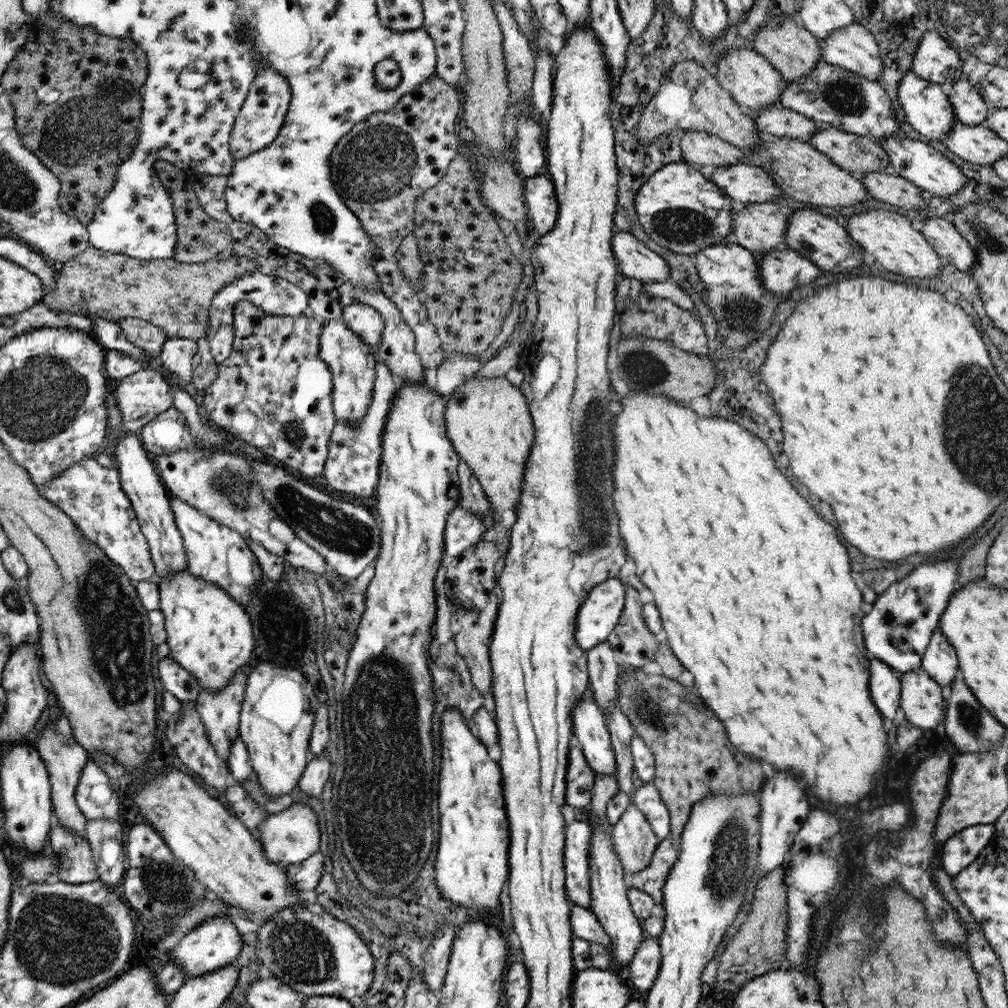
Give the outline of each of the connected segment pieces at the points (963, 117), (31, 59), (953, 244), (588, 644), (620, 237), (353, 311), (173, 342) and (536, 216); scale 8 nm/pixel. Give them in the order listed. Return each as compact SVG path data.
M962 79L952 86L945 87L945 90L952 103L956 120L968 126L983 125L991 107L970 82Z
M54 12L48 13L36 20L31 21L30 35L27 42L24 44L19 54L15 56L14 62L5 71L2 79L2 88L7 91L8 96L11 97L11 102L15 108L15 122L16 129L19 130L23 138L23 144L27 146L33 153L62 182L62 193L59 195L59 200L62 202L62 207L65 213L69 216L76 217L77 220L87 226L95 217L96 208L103 202L104 198L114 189L115 181L118 179L119 164L128 155L132 155L132 147L138 143L138 126L142 122L143 97L140 96L140 88L146 84L147 77L150 75L148 68L146 68L146 54L132 44L130 40L118 40L118 36L104 36L103 33L96 32L96 28L90 26L82 26L72 24L70 21L64 21L62 17L58 17Z
M934 218L924 221L924 229L920 231L940 257L946 258L949 264L962 272L970 271L976 264L976 251L960 235L948 218Z
M612 577L597 584L580 604L576 616L576 643L589 651L602 642L618 624L625 604L625 585Z
M616 231L611 240L612 252L624 276L642 283L670 280L668 262L650 250L640 239L626 231Z
M352 303L343 310L343 321L352 332L359 336L366 344L374 346L380 342L385 329L385 322L380 316L379 309L364 303Z
M184 337L167 338L161 347L159 356L164 368L177 374L182 384L193 381L192 358L199 350L197 341Z
M541 174L524 179L523 198L536 232L546 235L558 219L558 199L553 178Z

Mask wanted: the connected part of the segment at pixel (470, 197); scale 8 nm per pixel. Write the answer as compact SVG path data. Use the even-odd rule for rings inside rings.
M457 153L440 182L416 200L413 234L419 241L419 255L424 269L422 290L419 292L428 320L437 328L445 355L466 353L478 356L484 352L498 336L514 302L514 294L524 278L524 266L510 250L506 236L500 230L491 208L480 198L478 188L480 183L472 171L471 162Z

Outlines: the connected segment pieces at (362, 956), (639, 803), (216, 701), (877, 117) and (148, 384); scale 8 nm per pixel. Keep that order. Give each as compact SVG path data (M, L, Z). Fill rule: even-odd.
M295 904L285 908L271 920L260 922L255 943L258 963L264 965L274 978L294 988L305 998L314 995L337 996L349 1001L354 996L364 999L366 992L373 986L375 960L364 939L344 922L336 919L332 914L322 912L320 916L314 914L304 904Z
M645 783L634 793L632 802L644 814L654 834L662 840L671 834L669 812L660 796L656 785Z
M240 668L240 671L232 676L232 680L222 690L210 692L206 688L201 688L196 698L197 712L202 718L202 726L204 726L204 730L208 734L208 740L210 740L216 754L220 756L220 760L224 763L228 762L232 742L239 736L239 716L242 711L245 688L246 672L245 668Z
M820 60L813 74L786 84L778 102L794 112L806 115L821 125L831 125L840 132L848 132L873 139L888 138L899 134L900 124L896 121L892 101L883 86L870 81L856 72L848 72L842 66L834 66Z
M147 367L120 379L120 382L115 382L113 386L118 408L122 413L120 431L115 441L118 437L125 437L129 433L138 434L144 426L147 426L152 420L157 419L160 414L167 411L168 408L174 406L175 394L170 394L168 382L162 378L159 371Z

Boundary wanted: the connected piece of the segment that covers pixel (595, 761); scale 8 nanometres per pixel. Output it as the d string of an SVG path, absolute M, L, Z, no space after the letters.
M584 696L580 698L581 702L576 706L574 713L572 713L572 734L576 743L578 743L583 750L589 767L596 773L602 776L616 777L616 757L614 749L612 749L610 730L606 724L606 718L594 701L586 701Z

